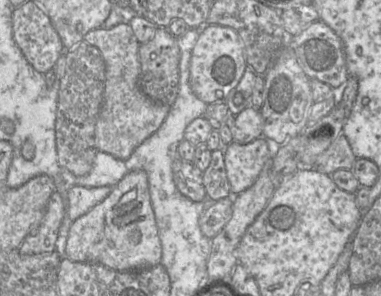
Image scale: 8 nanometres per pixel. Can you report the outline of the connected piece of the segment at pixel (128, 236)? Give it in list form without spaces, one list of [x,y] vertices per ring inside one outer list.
[[[129,171],[102,202],[72,221],[65,257],[74,262],[99,263],[117,271],[140,270],[161,263],[161,242],[145,171]]]

